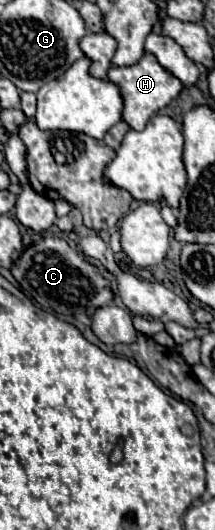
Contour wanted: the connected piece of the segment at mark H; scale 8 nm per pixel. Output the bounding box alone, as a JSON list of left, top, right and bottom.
[107,53,183,131]

